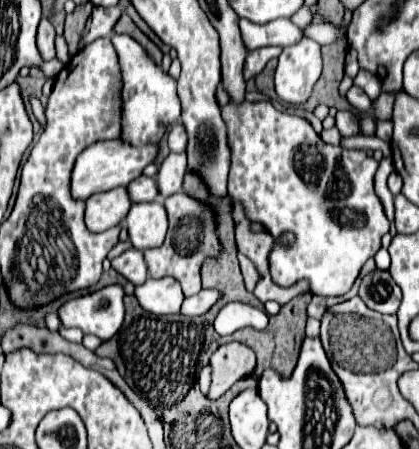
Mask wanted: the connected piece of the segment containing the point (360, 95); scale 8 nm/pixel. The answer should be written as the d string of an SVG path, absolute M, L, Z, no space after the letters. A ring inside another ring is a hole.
M351 86L351 88L347 90L347 100L349 100L351 106L359 108L361 112L367 112L367 110L371 108L371 100L369 100L369 96L367 96L359 86Z

